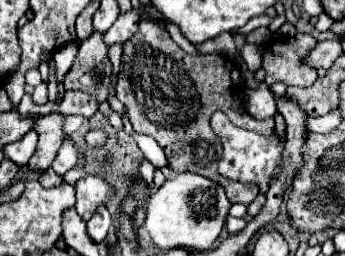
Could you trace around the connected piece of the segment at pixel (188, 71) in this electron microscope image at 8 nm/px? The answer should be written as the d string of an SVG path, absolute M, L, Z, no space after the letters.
M141 21L139 31L123 45L123 65L117 83L117 99L125 105L133 131L153 137L165 151L169 167L173 171L189 171L225 187L231 203L249 205L259 195L255 185L243 185L229 181L217 173L217 161L221 157L221 143L209 127L213 111L225 111L227 117L243 127L263 135L271 135L275 129L273 119L255 121L243 107L243 93L239 89L239 67L221 55L187 55L167 33L167 29Z

